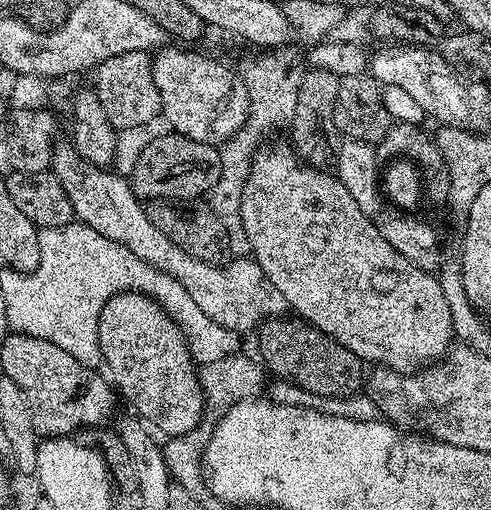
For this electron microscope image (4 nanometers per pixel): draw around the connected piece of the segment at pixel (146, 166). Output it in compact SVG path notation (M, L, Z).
M178 133L160 135L146 146L138 158L130 185L141 200L171 200L183 203L185 200L200 200L211 195L222 172L219 149L198 140L190 140Z

